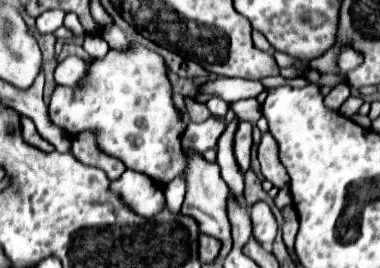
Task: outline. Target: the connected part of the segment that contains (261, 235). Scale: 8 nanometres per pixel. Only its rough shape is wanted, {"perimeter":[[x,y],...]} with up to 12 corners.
{"perimeter":[[268,204],[252,206],[254,238],[270,250],[276,238],[276,218]]}

